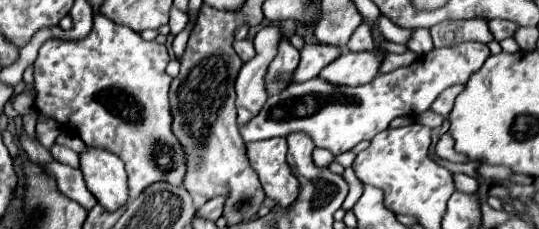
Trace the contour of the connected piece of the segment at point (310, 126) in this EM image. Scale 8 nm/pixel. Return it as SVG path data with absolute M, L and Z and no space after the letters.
M466 41L444 49L432 49L418 57L412 65L394 69L390 73L376 75L370 83L358 87L332 85L322 77L314 77L304 83L288 85L284 91L268 97L264 107L248 123L240 127L240 135L246 143L288 137L292 131L304 131L312 135L314 145L340 155L350 151L364 139L372 139L384 131L394 117L420 115L430 109L434 99L450 85L466 83L472 71L478 71L488 59L490 49L480 41Z

